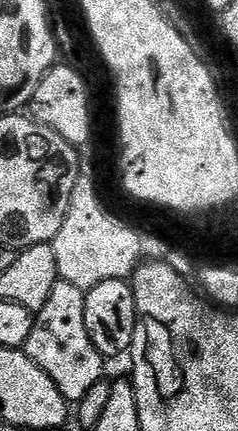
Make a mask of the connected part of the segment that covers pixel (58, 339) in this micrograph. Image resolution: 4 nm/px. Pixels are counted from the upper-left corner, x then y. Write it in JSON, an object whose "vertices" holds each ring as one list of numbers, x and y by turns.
{"vertices":[[59,280,52,291,50,301,36,314,34,330,24,346,24,352,56,383,60,395,68,403,77,403,104,379,102,373,108,365,89,335,88,323,85,322,86,293]]}

